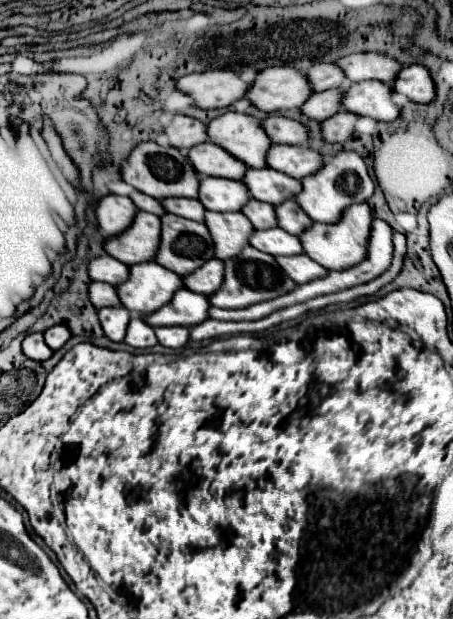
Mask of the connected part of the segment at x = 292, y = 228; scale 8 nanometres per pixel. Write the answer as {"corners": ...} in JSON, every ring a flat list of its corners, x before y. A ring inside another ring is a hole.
{"corners":[[286,200,280,206,276,206,276,216,278,216,278,224,282,230,298,236,304,230,308,230,314,220,298,206,296,200]]}

